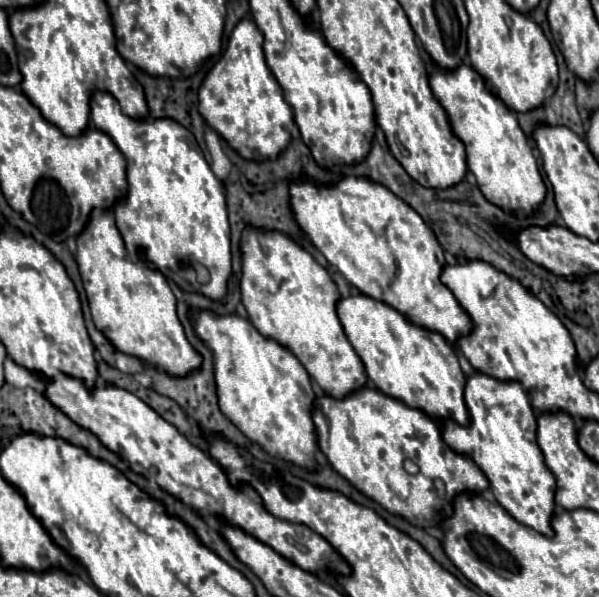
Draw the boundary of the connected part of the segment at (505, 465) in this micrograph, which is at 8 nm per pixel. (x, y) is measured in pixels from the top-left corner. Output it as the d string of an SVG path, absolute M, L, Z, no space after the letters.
M471 373L465 385L465 405L469 411L469 425L445 419L441 427L443 441L469 455L489 479L493 497L523 525L551 537L549 519L555 511L555 477L547 469L543 453L535 439L535 415L531 401L519 381L499 381L485 373Z

